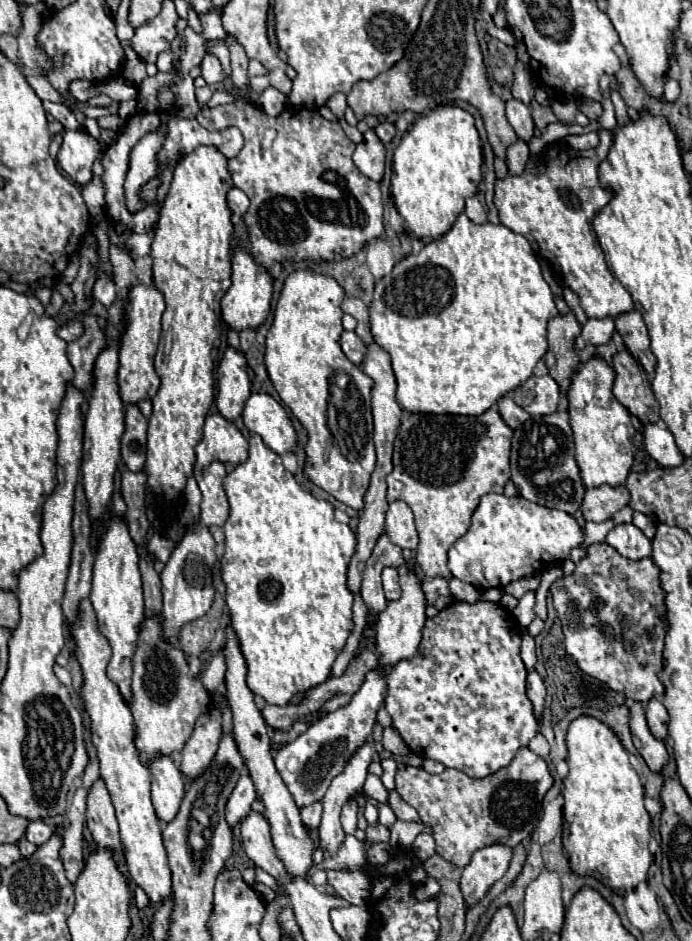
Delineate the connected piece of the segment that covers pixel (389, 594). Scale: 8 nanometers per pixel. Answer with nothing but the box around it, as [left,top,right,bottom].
[383,567,401,601]

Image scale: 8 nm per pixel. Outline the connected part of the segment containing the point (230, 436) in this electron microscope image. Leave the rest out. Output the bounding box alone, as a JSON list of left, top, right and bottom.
[195,413,247,471]

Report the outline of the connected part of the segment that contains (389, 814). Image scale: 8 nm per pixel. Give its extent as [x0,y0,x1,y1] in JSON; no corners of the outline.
[367,799,397,829]

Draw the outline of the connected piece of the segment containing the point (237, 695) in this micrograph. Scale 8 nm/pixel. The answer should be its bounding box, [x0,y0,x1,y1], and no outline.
[223,627,315,879]

